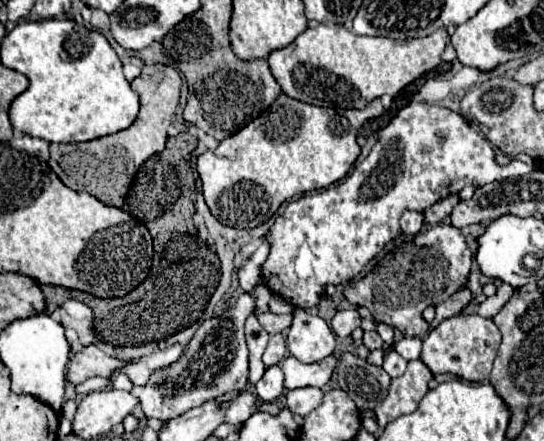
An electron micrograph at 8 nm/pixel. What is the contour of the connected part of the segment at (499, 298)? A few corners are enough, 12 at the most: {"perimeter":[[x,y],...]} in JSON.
{"perimeter":[[502,284],[480,304],[478,314],[492,318],[510,300],[514,288]]}

